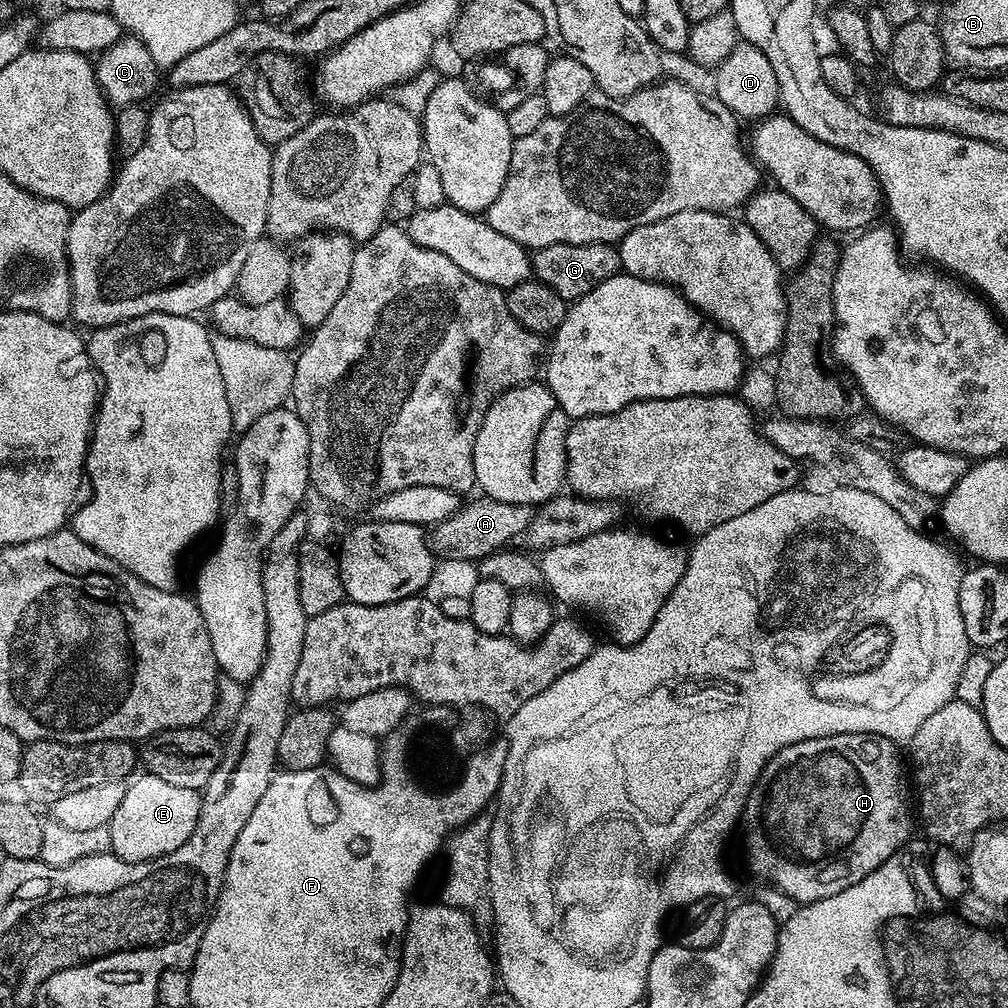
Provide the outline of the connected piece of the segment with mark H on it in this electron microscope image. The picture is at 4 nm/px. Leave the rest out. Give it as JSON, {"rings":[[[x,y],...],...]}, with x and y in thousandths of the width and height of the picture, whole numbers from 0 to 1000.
{"rings":[[[840,726],[839,728],[827,728],[826,730],[816,730],[815,732],[804,732],[800,736],[792,736],[791,738],[785,738],[776,743],[772,748],[768,748],[768,752],[764,752],[764,756],[760,756],[757,766],[750,774],[750,778],[746,781],[746,786],[742,790],[742,795],[738,801],[738,808],[736,811],[736,825],[738,821],[738,845],[742,848],[742,861],[751,869],[752,872],[758,873],[759,878],[776,883],[776,887],[780,887],[785,893],[790,894],[791,898],[807,897],[810,893],[815,891],[823,891],[823,887],[831,887],[835,883],[839,883],[839,879],[847,879],[847,875],[855,875],[855,871],[859,871],[859,867],[863,867],[867,863],[871,863],[871,859],[875,859],[875,855],[879,855],[879,851],[890,848],[894,844],[893,841],[901,833],[901,828],[905,825],[905,813],[907,817],[907,810],[901,807],[901,798],[897,795],[897,786],[893,783],[893,773],[899,770],[899,762],[893,759],[893,750],[891,747],[890,739],[885,735],[880,734],[878,730],[868,730],[862,726]]]}

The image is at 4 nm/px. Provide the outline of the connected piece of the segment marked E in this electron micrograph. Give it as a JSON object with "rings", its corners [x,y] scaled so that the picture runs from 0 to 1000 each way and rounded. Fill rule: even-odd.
{"rings":[[[146,768],[136,769],[131,776],[124,781],[121,797],[117,804],[113,804],[113,812],[109,812],[105,819],[109,823],[111,848],[136,857],[177,843],[177,839],[192,827],[198,807],[198,786],[184,784],[181,780],[173,780],[162,772]]]}

